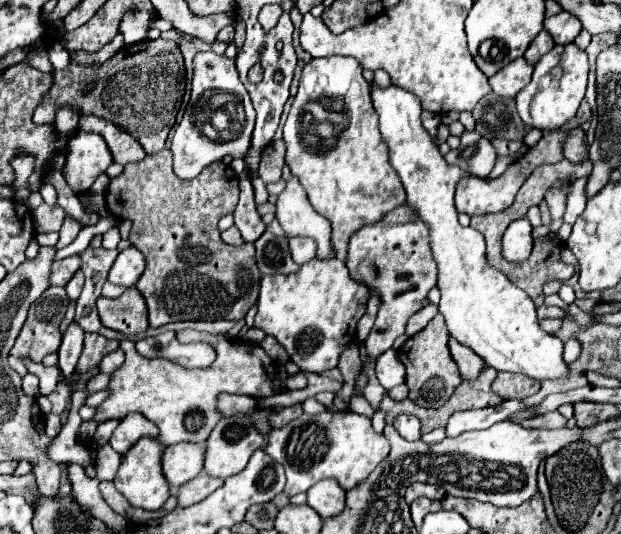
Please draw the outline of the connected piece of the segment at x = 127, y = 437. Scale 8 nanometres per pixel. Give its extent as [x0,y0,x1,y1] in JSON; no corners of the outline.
[109,414,157,454]

